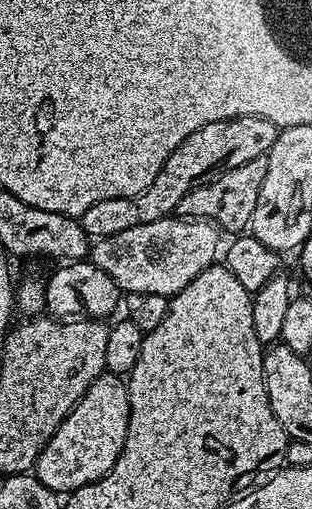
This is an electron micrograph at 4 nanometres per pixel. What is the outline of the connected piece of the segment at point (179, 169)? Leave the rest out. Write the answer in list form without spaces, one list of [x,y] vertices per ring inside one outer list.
[[[255,114],[209,122],[196,128],[196,132],[188,135],[180,148],[176,148],[176,152],[164,160],[164,168],[156,172],[156,180],[144,188],[144,192],[131,198],[116,196],[116,200],[96,200],[96,204],[92,204],[92,208],[88,208],[88,212],[81,216],[84,232],[91,240],[97,240],[116,236],[116,232],[137,228],[140,224],[152,224],[152,220],[171,217],[177,211],[180,200],[184,200],[192,188],[210,181],[223,170],[240,168],[240,164],[248,164],[248,160],[265,158],[272,144],[276,144],[279,129],[276,124],[272,124],[272,120]]]

